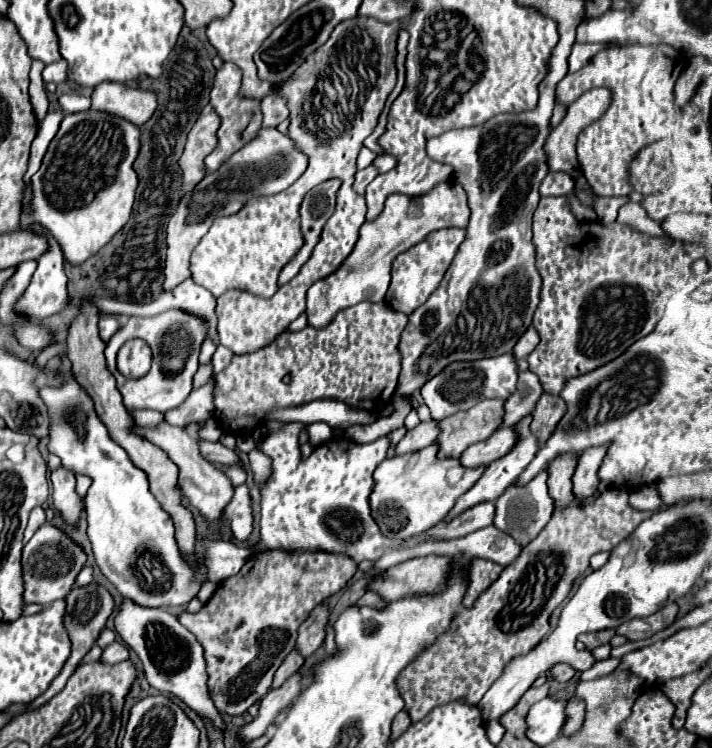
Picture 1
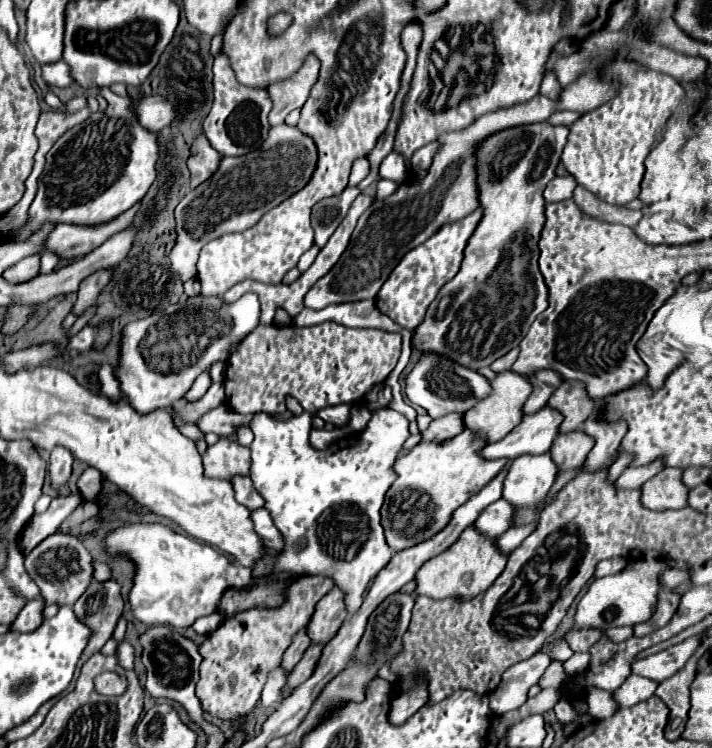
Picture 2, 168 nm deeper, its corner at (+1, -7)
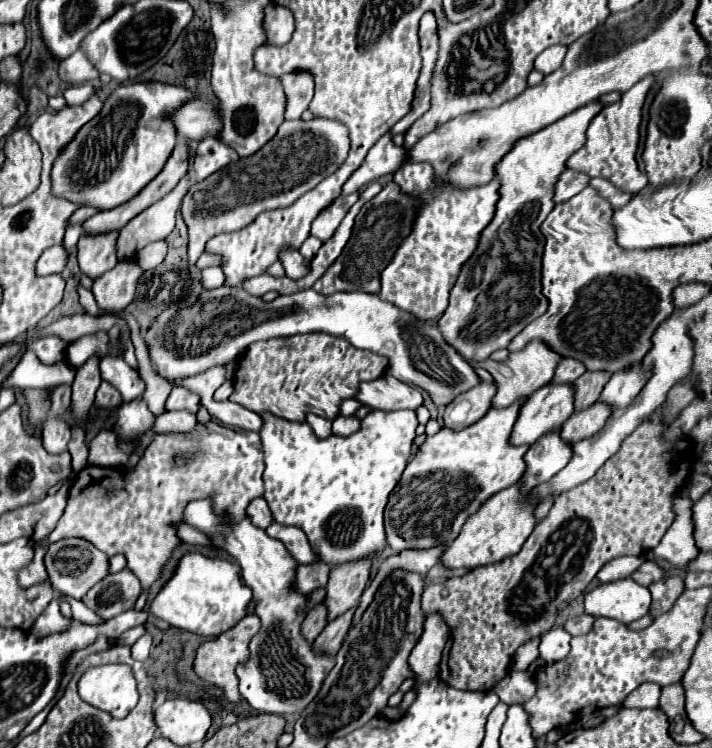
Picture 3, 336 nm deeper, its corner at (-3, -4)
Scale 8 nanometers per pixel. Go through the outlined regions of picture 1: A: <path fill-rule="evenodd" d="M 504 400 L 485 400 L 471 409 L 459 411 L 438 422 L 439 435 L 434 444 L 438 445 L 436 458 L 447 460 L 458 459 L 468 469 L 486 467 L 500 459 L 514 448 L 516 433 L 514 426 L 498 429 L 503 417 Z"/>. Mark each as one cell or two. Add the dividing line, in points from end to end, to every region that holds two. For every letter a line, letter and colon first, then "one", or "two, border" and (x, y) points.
A: two, border (498, 429), (485, 440), (469, 445), (458, 458)

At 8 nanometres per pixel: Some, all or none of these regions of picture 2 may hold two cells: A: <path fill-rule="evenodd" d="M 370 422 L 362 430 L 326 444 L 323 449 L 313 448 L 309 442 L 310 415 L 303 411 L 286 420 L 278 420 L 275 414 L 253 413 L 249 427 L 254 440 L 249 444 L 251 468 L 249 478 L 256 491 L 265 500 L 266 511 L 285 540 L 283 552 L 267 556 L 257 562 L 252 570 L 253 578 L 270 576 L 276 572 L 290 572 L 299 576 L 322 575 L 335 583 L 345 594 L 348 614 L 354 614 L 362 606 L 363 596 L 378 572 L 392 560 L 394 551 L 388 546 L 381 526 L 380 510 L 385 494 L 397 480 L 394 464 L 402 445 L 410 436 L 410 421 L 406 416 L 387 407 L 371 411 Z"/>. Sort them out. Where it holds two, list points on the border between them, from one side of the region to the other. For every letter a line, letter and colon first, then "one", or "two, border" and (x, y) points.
A: one

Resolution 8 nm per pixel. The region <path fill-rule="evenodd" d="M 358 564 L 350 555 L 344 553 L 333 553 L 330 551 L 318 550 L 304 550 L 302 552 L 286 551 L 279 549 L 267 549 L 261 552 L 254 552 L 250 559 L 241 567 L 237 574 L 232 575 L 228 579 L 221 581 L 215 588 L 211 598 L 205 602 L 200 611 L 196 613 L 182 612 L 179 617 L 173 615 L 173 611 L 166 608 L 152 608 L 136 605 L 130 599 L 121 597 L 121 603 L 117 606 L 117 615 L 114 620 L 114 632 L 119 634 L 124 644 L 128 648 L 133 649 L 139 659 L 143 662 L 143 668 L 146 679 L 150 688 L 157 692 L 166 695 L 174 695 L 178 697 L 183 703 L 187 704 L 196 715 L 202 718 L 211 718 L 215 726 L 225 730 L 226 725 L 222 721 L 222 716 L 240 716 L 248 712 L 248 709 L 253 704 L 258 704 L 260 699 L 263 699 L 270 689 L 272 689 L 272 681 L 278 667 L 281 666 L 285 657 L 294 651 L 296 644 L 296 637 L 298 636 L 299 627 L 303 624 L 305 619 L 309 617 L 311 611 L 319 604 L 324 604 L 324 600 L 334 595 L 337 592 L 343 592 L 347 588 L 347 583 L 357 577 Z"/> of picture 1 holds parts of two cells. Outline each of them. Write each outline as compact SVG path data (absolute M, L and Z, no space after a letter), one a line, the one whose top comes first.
M267 549L254 552L237 574L221 581L211 598L196 613L182 612L179 622L195 635L201 644L206 662L209 697L222 716L240 716L258 704L270 689L278 667L294 651L299 627L311 611L337 592L343 592L347 583L357 577L358 564L350 555L330 551L304 550L302 552Z
M121 597L114 620L114 632L124 644L133 649L143 662L143 668L150 688L166 695L174 695L187 704L196 715L211 718L215 726L225 730L222 714L217 711L209 697L206 662L201 644L180 622L173 611L166 608L152 608L136 605L130 599Z

